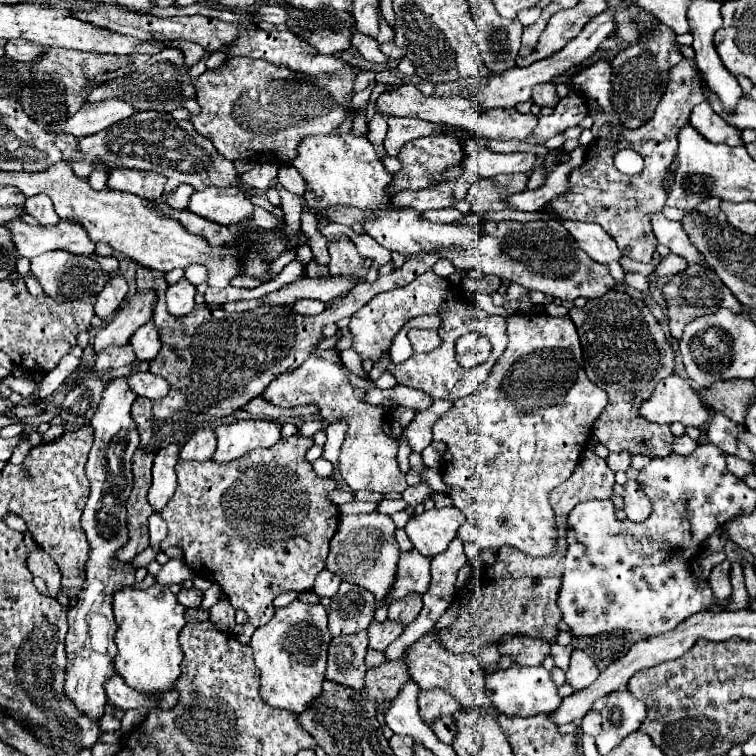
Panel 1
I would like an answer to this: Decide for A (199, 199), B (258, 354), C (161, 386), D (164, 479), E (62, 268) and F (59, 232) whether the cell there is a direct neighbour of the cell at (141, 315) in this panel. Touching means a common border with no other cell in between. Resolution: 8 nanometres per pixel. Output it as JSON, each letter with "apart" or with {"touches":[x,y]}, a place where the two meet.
{"A":"apart","B":{"touches":[155,303]},"C":"apart","D":"apart","E":"apart","F":"apart"}

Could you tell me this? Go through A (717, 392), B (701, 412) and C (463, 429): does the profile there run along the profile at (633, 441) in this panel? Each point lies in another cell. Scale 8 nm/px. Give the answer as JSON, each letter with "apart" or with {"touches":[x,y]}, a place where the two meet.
{"A":"apart","B":{"touches":[646,398]},"C":{"touches":[586,374]}}

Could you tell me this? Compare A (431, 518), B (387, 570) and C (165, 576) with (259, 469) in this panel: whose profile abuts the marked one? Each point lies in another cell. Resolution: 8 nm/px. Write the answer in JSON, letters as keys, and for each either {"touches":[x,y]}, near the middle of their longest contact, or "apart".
{"A":"apart","B":{"touches":[330,540]},"C":{"touches":[188,566]}}

